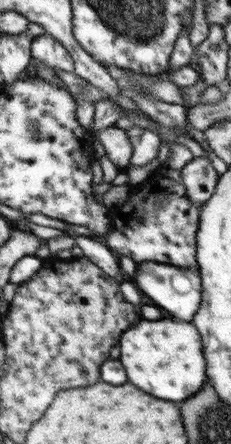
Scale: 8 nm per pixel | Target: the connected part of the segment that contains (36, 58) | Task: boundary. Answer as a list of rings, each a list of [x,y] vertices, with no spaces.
[[[43,33],[36,36],[30,44],[31,62],[28,74],[36,75],[37,64],[63,70],[63,72],[72,72],[74,62],[69,51],[57,39],[51,35]]]

